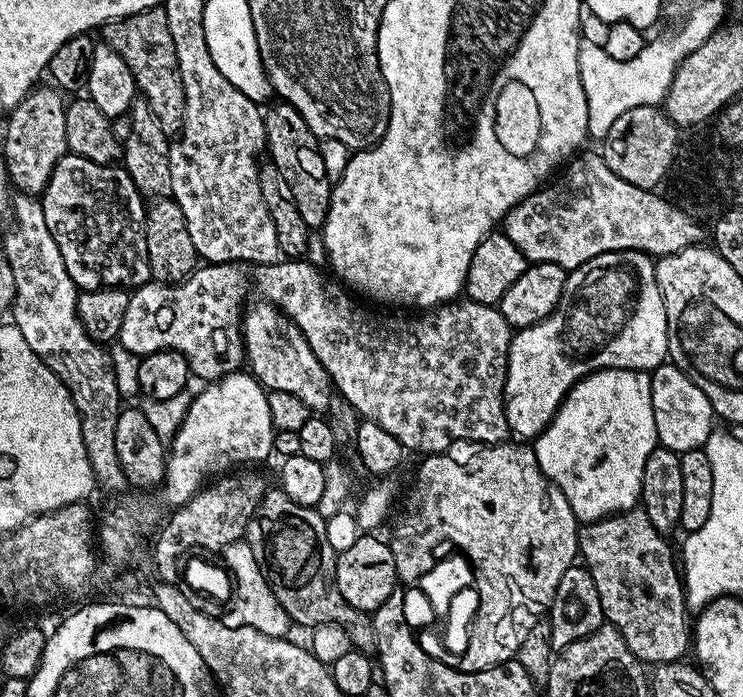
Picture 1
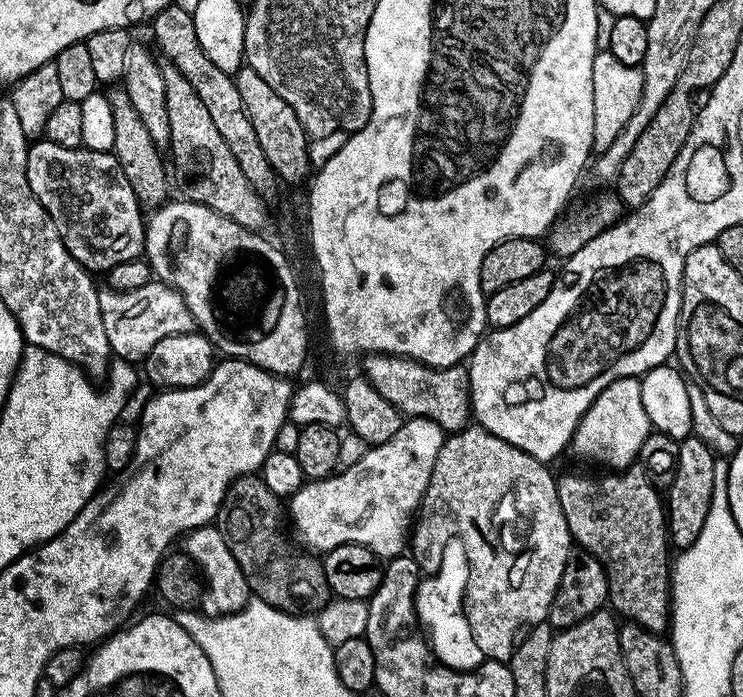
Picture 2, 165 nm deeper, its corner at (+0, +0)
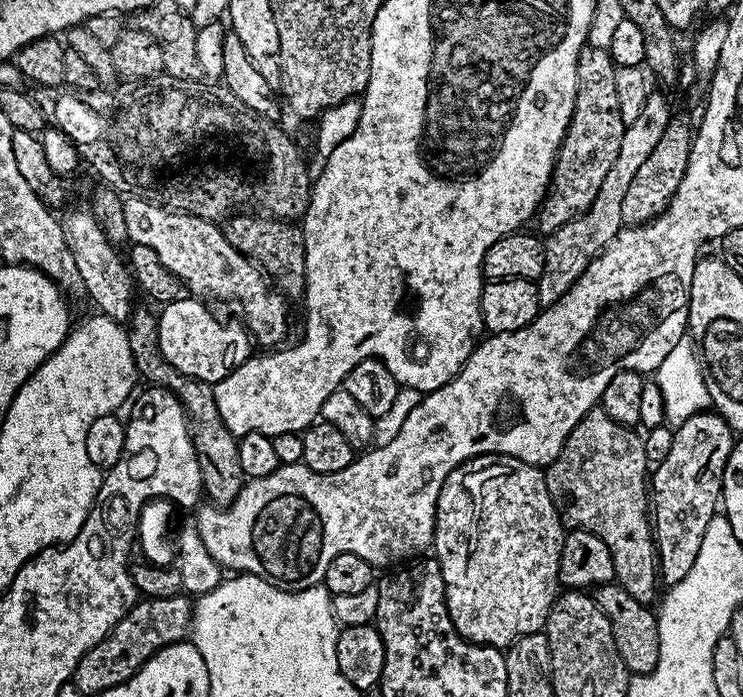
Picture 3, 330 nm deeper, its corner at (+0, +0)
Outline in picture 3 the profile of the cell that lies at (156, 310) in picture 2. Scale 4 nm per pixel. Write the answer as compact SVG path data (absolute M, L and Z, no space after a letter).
M84 207L68 211L61 215L60 225L66 241L67 250L71 252L74 266L82 277L87 299L91 299L99 307L103 315L111 320L125 323L131 316L134 307L132 298L136 295L136 287L127 263L117 252L117 247L105 236L96 216Z

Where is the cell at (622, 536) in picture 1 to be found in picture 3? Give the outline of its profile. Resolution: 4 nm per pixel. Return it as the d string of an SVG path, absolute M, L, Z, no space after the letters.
M602 406L592 408L581 418L578 426L570 430L558 458L547 465L544 481L560 521L569 529L581 528L602 538L602 542L610 546L610 558L614 558L615 583L623 586L626 594L638 598L638 602L651 605L657 599L658 557L654 525L650 519L650 463L643 449L644 436L636 431L635 427L614 422L614 418L610 418Z

